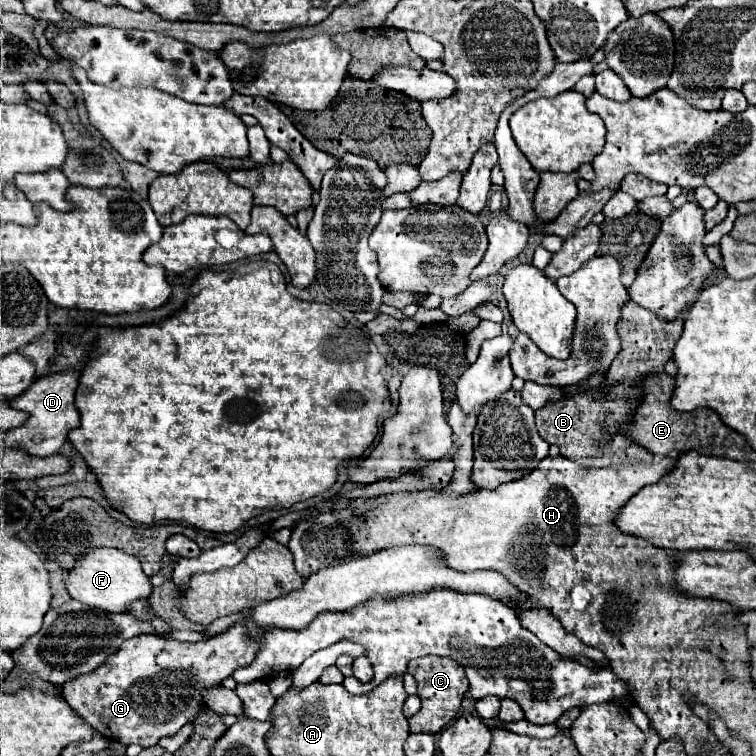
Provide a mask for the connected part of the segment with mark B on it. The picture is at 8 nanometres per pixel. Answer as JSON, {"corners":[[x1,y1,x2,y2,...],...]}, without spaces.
{"corners":[[632,300,622,306,622,318,618,322,618,334,622,338,622,350,610,364,602,386,594,390,578,390,556,402,546,402,536,410,536,428,540,438,548,444,556,444,560,454,586,468,600,468,624,462,654,462,654,454,636,444,622,426,632,422,644,392,642,382,646,376,664,372,664,364,672,358,672,350,682,334,684,316,680,320,664,322,654,318,652,312,636,306]]}

